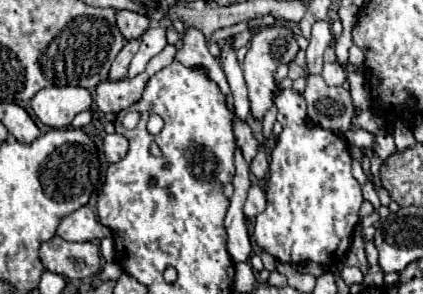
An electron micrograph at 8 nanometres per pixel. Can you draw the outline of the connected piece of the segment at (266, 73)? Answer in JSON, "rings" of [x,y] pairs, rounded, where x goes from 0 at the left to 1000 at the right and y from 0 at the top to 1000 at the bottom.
{"rings":[[[652,78],[643,92],[619,92],[610,99],[596,133],[591,133],[591,153],[586,153],[586,180],[582,180],[582,201],[572,214],[572,235],[577,235],[577,269],[582,269],[582,289],[586,289],[586,330],[591,330],[591,364],[596,364],[596,391],[605,405],[619,405],[619,391],[643,364],[648,350],[648,330],[657,316],[657,296],[648,282],[648,235],[662,221],[662,214],[681,214],[695,201],[700,173],[704,173],[704,139],[700,139],[700,105],[676,85],[676,78]]]}

